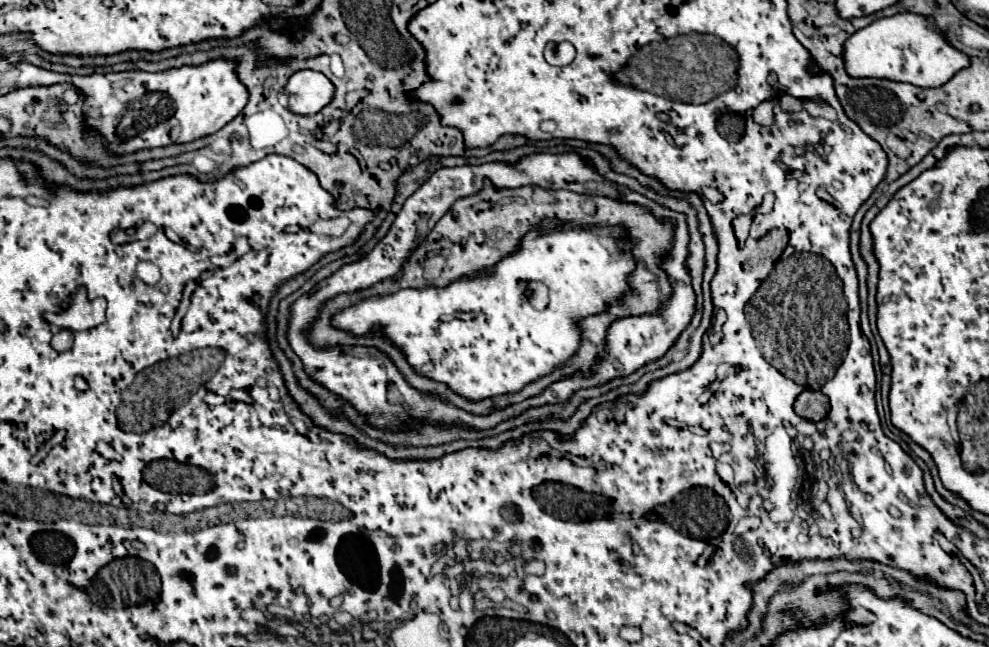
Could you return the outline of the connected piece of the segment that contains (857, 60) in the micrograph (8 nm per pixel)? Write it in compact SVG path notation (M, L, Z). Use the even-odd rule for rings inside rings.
M898 13L894 17L876 19L864 29L858 29L844 41L844 69L850 77L874 77L912 83L918 87L940 87L960 69L968 67L968 57L950 47L946 39L934 29L936 21L914 13Z

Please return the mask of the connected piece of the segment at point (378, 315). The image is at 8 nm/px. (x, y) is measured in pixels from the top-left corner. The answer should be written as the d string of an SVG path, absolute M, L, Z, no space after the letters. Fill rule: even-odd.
M544 219L540 231L530 231L520 241L520 251L516 251L516 255L508 255L494 269L482 271L476 279L460 279L444 289L426 287L424 291L398 291L396 295L366 299L340 311L332 323L354 335L364 335L370 333L372 327L382 327L420 375L444 381L468 399L482 399L520 391L526 383L562 367L578 349L580 329L574 323L580 315L588 315L588 311L604 311L608 301L620 297L628 289L626 275L632 269L634 261L630 253L624 255L624 251L618 249L618 253L612 255L608 247L588 235L588 229L558 229L556 219ZM526 283L532 287L542 283L546 287L542 307L532 305L530 297L538 295L532 295L532 291L526 289Z

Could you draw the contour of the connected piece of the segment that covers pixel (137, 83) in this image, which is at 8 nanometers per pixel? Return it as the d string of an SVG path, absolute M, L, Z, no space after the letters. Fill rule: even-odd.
M226 59L208 61L198 67L178 67L168 69L162 73L138 73L138 71L126 71L126 73L108 73L108 75L88 75L88 77L76 77L70 79L80 93L84 101L84 109L98 109L100 115L94 119L92 115L84 113L84 127L90 131L96 131L106 141L106 149L112 155L126 155L136 153L142 149L154 149L154 147L168 147L174 143L190 143L194 139L206 137L222 129L226 123L230 123L248 101L246 87L236 79L236 63Z

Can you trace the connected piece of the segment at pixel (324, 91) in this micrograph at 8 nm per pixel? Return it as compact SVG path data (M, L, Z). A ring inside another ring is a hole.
M304 69L288 79L284 91L288 93L290 111L300 115L314 115L332 101L334 85L322 73Z

